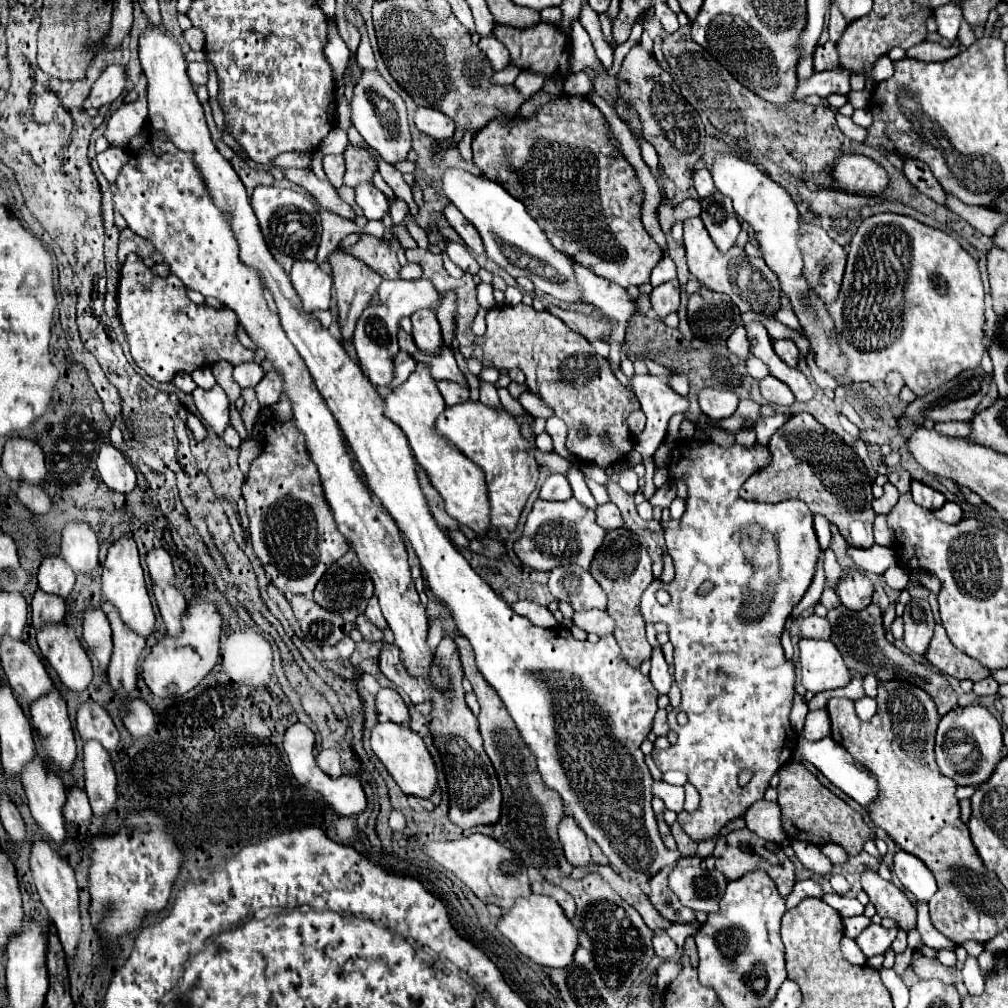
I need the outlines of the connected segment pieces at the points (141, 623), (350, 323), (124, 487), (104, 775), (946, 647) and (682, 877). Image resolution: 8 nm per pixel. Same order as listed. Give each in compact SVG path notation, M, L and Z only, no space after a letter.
M121 537L119 541L113 543L113 547L109 547L107 551L107 559L103 563L103 599L105 603L113 605L119 611L121 621L135 633L139 633L141 637L149 637L155 631L155 613L151 607L151 599L145 587L145 575L143 575L143 567L139 563L139 553L137 553L137 545L131 537Z
M335 249L329 255L329 263L331 263L331 275L333 275L333 287L335 287L335 303L337 303L335 323L339 325L339 331L343 335L343 347L349 347L353 329L355 329L355 321L357 321L359 313L373 301L373 295L383 279L377 273L373 273L367 265L363 265L361 261L357 261L355 257L347 255L341 249Z
M103 445L97 459L97 469L103 483L115 493L131 493L137 487L137 477L133 467L125 461L123 453L113 445Z
M89 741L83 747L85 761L85 791L95 817L107 817L117 801L117 777L109 753L97 743Z
M936 624L933 632L933 639L929 643L929 649L925 653L925 659L935 665L939 671L943 671L945 675L951 675L959 681L969 679L969 681L981 681L985 679L991 671L985 669L983 665L979 665L979 661L963 655L947 637L945 629L941 625Z
M673 867L669 873L669 889L677 895L677 899L693 909L705 913L719 911L719 899L723 897L727 887L727 879L717 869L701 869L701 867Z

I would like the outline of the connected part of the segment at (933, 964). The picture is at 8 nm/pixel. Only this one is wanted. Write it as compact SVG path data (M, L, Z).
M913 957L911 959L911 969L921 977L921 979L939 979L943 983L957 983L961 981L961 973L957 973L955 977L951 975L951 971L941 965L937 959L929 959L929 957Z

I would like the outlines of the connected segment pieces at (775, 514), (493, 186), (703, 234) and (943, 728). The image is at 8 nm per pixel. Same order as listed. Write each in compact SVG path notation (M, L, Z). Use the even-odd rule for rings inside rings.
M707 441L699 447L689 447L687 443L681 443L677 447L673 447L671 451L671 459L669 459L669 473L675 481L685 481L687 485L687 509L681 517L681 521L667 521L663 523L663 529L665 529L665 539L667 539L667 553L673 557L673 565L675 565L675 579L671 583L651 583L649 589L645 589L645 593L641 595L641 615L645 619L645 623L665 623L669 627L669 639L675 647L675 663L673 663L673 669L675 669L675 683L677 687L681 689L681 705L677 709L673 709L669 713L669 727L677 733L677 743L671 745L669 749L665 751L657 751L653 749L653 761L655 765L661 769L661 771L683 771L687 777L689 777L689 783L693 783L701 795L701 805L695 809L695 811L681 811L677 815L677 823L683 827L683 831L693 839L693 841L705 841L705 839L713 839L729 821L737 819L737 817L745 817L747 809L761 801L763 795L765 795L765 789L769 787L769 781L771 777L779 771L781 765L785 765L791 757L793 757L793 741L797 741L797 735L795 731L791 729L789 725L789 711L791 711L791 703L793 703L793 685L795 685L795 669L793 669L793 663L785 659L783 655L783 647L781 647L781 633L785 629L785 621L787 617L791 615L793 607L801 601L801 597L805 595L811 579L813 579L813 573L815 573L815 563L817 559L821 557L821 547L817 543L817 535L815 535L815 529L813 529L813 513L809 511L809 507L803 503L803 501L781 501L781 503L759 503L759 501L745 501L739 497L739 489L741 485L747 481L747 477L751 477L755 471L767 467L769 463L769 449L765 445L759 445L755 443L753 447L743 447L739 443L733 443L731 447L721 447L717 445L715 441ZM763 537L763 561L757 561L757 585L749 585L753 573L755 573L755 561L751 561L745 553L745 543L759 543L759 539ZM659 589L665 589L669 595L671 595L671 603L669 605L659 605L657 599L655 599L655 593ZM679 711L685 711L689 721L687 725L679 725L675 721L677 713ZM747 769L753 773L751 781L741 787L737 783L739 779L739 773Z
M449 167L443 175L443 195L461 211L461 215L481 233L485 253L511 277L529 277L535 283L535 289L553 295L561 301L581 301L579 289L573 283L573 269L569 255L553 249L547 235L525 211L525 205L511 197L499 183L485 179L483 175L473 175L465 169ZM545 269L553 269L555 277L545 277Z
M691 217L683 221L683 225L685 225L683 239L685 239L687 263L689 263L691 273L711 291L727 293L733 299L733 303L741 309L741 313L749 311L751 307L753 311L765 311L773 315L775 307L779 305L779 281L775 273L765 265L765 261L757 257L747 257L745 251L739 249L737 245L725 255L719 253L699 217Z
M967 705L949 711L941 717L937 739L935 739L935 757L939 771L953 779L957 785L979 785L985 783L1001 761L1003 737L999 721L981 705Z

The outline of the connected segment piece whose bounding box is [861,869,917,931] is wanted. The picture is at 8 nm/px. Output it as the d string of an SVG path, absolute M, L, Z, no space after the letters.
M867 869L861 873L861 887L869 895L869 901L875 905L881 917L895 919L905 931L915 927L917 909L899 887L895 887L891 881L881 879L875 869Z

